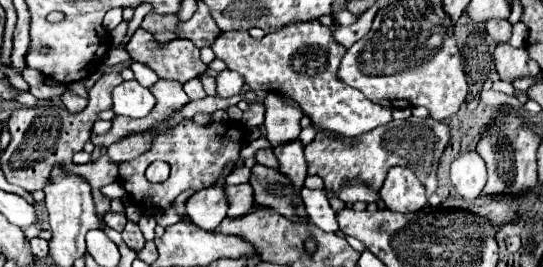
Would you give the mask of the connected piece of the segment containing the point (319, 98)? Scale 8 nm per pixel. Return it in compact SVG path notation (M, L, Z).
M320 19L292 21L274 33L266 33L262 39L254 39L248 31L222 31L214 39L212 51L228 69L240 73L250 89L274 91L294 99L318 127L328 131L356 137L392 119L392 109L372 103L338 77L338 67L346 51L334 39L332 27L322 25Z

